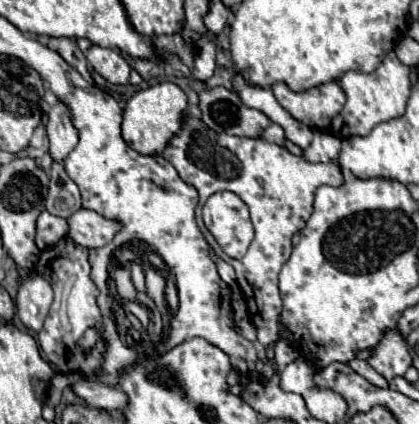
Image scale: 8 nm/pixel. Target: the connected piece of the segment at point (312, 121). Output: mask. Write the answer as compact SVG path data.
M335 81L303 93L293 93L285 83L277 83L271 87L271 91L297 121L303 121L311 129L329 129L331 119L345 105L345 93Z

